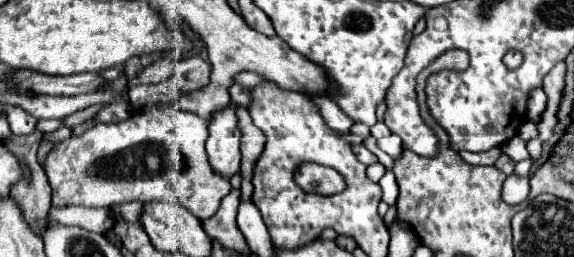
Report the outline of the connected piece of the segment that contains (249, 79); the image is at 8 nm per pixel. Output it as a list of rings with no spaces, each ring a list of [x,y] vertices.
[[[243,71],[235,76],[235,82],[247,88],[254,88],[265,81],[267,79],[252,71]]]

